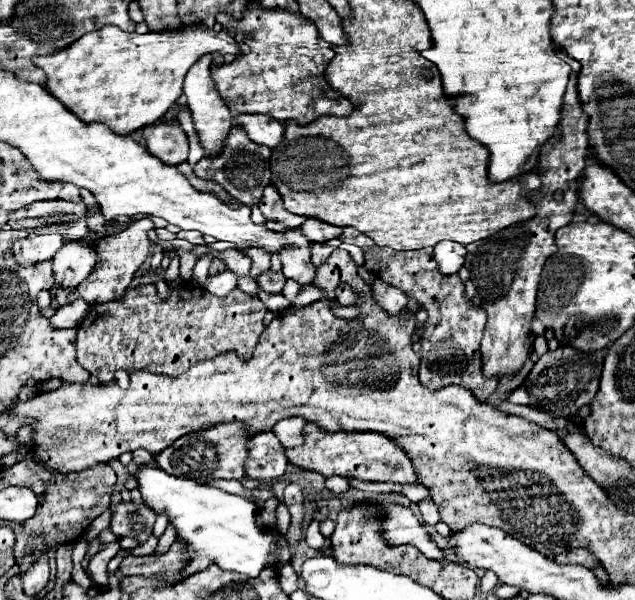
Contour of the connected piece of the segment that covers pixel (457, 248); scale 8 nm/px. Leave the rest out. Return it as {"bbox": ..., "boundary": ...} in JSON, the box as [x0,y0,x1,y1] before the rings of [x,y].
{"bbox":[435,242,465,274],"boundary":[[[439,242],[435,246],[435,260],[443,274],[455,274],[465,262],[465,246],[455,242]]]}

